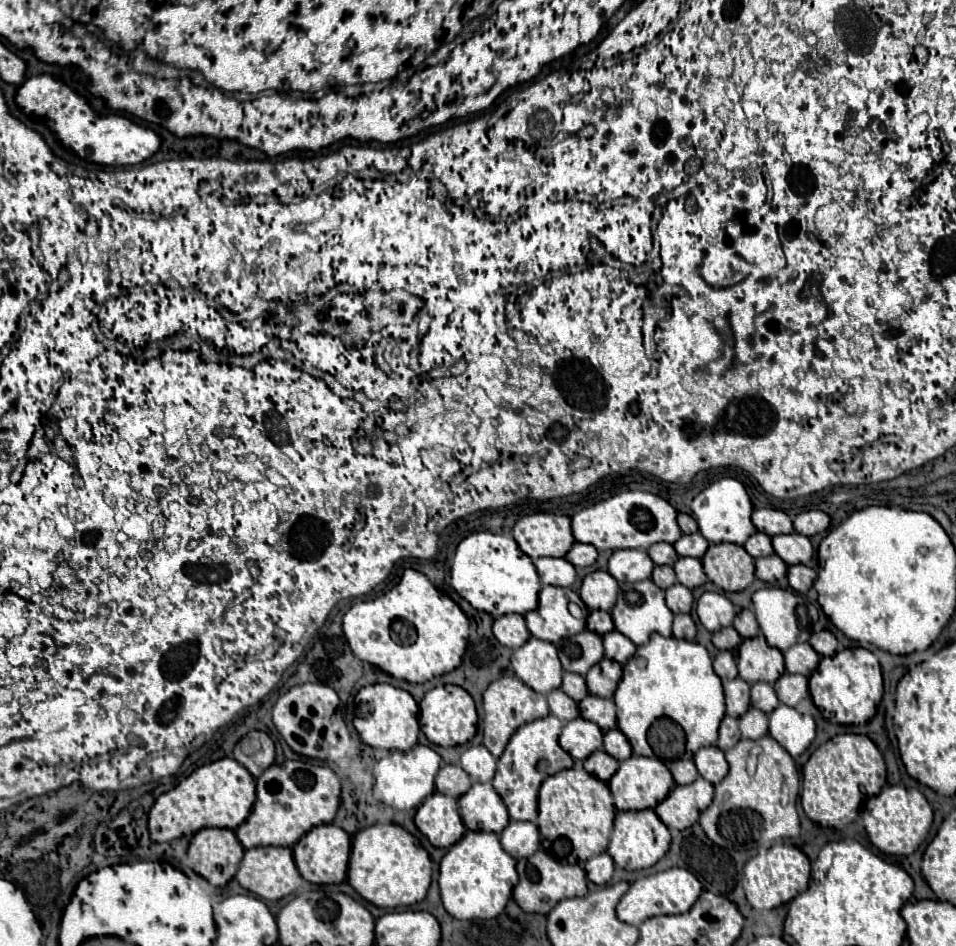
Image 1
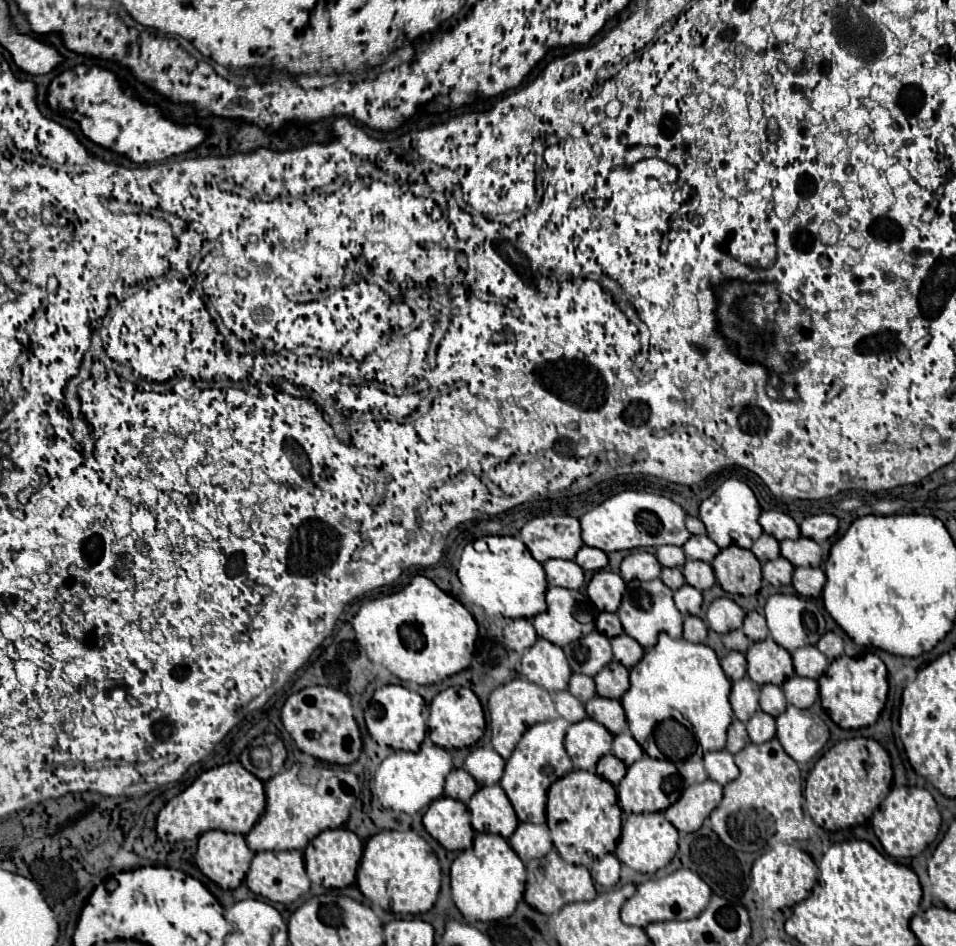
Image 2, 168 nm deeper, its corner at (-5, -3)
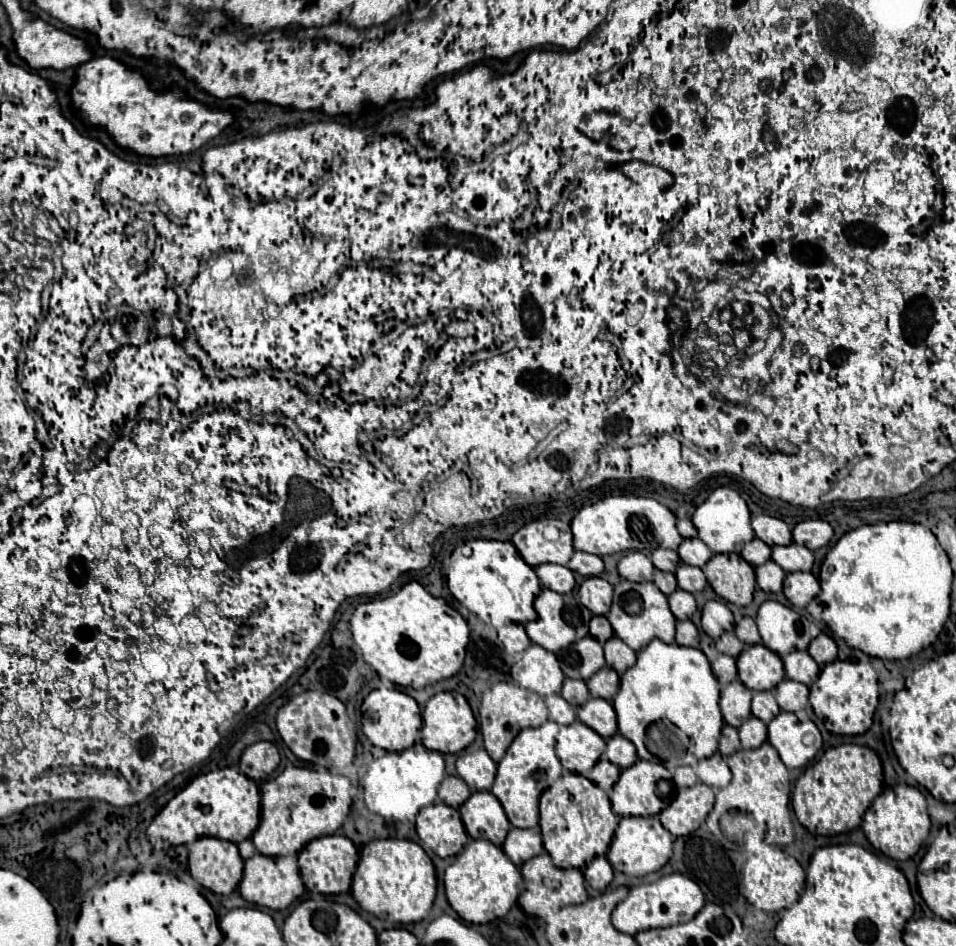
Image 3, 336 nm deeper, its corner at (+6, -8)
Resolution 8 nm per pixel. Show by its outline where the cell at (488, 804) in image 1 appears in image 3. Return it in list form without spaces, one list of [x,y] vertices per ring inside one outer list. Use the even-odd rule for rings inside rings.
[[[475,792],[459,808],[469,838],[485,838],[501,846],[511,824],[491,792]]]

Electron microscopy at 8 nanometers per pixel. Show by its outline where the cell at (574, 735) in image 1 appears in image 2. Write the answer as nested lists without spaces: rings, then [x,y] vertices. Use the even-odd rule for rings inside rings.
[[[582,719],[570,725],[566,733],[566,751],[574,767],[588,771],[596,767],[596,761],[600,761],[600,757],[612,751],[612,739],[612,733],[608,733],[604,725],[592,719]]]

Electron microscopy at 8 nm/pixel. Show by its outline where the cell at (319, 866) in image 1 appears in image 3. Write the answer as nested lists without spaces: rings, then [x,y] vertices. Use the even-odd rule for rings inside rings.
[[[341,834],[315,838],[297,856],[301,878],[307,886],[307,890],[309,892],[319,892],[319,894],[347,892],[349,886],[351,886],[351,876],[353,876],[353,870],[357,866],[357,860],[359,860],[359,852],[355,848],[355,844],[347,836],[341,836]]]

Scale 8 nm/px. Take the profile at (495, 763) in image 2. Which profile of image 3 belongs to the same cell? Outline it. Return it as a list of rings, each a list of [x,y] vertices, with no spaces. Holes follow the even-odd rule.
[[[475,750],[457,758],[457,772],[471,792],[481,792],[493,786],[497,764],[489,758],[489,754],[485,754],[485,750]]]

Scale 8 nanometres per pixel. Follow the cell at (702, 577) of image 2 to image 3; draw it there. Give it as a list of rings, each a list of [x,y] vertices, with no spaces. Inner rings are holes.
[[[679,564],[675,576],[677,576],[679,588],[683,588],[683,590],[687,590],[691,594],[697,594],[697,592],[701,592],[707,586],[707,578],[705,578],[703,570],[697,568],[697,566]]]

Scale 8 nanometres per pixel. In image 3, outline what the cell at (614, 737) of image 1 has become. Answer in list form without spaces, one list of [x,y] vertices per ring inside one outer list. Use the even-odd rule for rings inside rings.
[[[615,734],[607,740],[607,758],[619,768],[629,768],[637,760],[635,746],[627,738],[621,738],[621,734]]]

